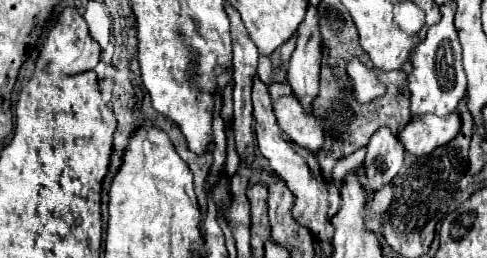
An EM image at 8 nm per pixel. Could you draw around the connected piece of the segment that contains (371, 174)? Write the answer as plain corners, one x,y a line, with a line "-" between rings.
380,128
366,146
366,158
362,164
366,176
364,188
378,192
384,184
394,180
402,164
404,164
402,144
388,128

